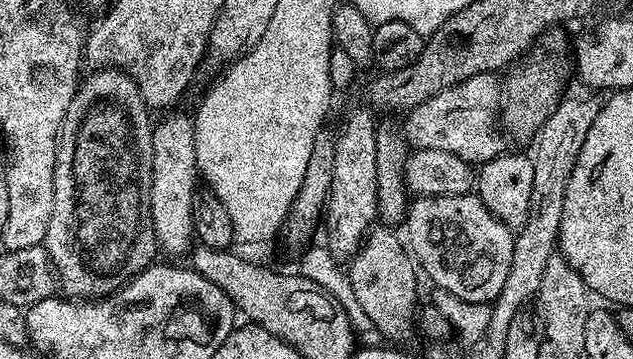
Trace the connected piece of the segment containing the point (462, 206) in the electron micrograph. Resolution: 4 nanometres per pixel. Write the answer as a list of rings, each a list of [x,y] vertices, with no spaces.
[[[479,195],[413,199],[406,217],[407,228],[411,255],[436,288],[445,288],[466,302],[488,304],[506,286],[510,258],[514,258],[514,232],[486,210]]]

